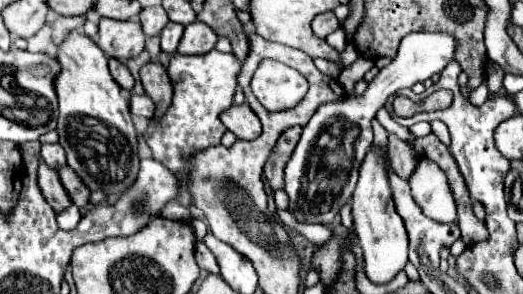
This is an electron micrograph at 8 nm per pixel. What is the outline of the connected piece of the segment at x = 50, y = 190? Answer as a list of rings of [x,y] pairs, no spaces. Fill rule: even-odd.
[[[40,162],[40,168],[38,168],[38,186],[40,186],[46,202],[54,208],[56,214],[60,214],[68,206],[72,206],[70,196],[66,194],[66,188],[62,186],[62,182],[58,178],[58,172],[50,170],[44,162]]]

